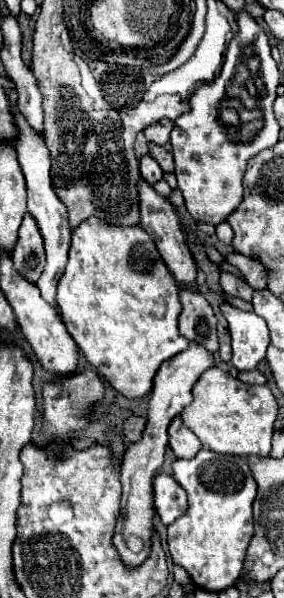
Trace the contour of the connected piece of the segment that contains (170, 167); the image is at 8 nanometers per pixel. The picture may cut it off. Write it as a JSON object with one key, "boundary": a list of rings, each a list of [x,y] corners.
{"boundary":[[[148,143],[150,147],[150,155],[158,161],[158,165],[164,171],[174,171],[174,161],[172,161],[172,147],[166,145],[156,145],[156,143]]]}

